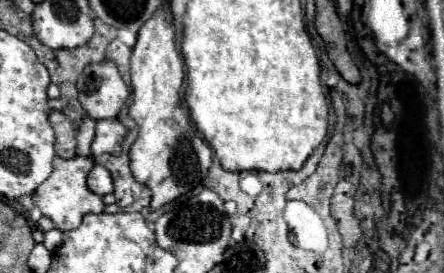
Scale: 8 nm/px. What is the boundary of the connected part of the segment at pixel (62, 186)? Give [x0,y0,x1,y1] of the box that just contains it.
[32,157,104,231]

